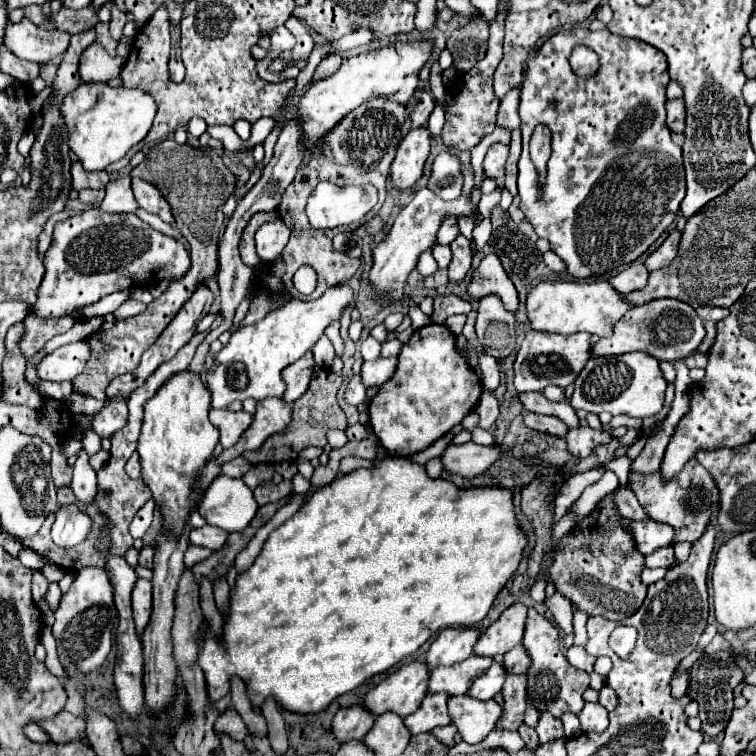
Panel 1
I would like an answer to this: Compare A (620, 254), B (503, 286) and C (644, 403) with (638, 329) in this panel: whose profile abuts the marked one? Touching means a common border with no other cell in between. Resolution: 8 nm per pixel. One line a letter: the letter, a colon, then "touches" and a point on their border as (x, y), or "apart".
A: apart
B: apart
C: touches (626, 353)

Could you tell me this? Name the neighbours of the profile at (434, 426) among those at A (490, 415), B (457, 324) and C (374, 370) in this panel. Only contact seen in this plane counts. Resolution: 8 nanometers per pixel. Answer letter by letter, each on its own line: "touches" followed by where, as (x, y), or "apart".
A: touches (478, 401)
B: touches (449, 330)
C: touches (393, 373)

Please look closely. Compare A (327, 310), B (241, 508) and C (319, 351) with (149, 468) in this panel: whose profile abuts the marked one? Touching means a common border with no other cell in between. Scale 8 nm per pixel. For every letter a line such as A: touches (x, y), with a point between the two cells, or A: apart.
A: touches (210, 394)
B: touches (199, 500)
C: apart

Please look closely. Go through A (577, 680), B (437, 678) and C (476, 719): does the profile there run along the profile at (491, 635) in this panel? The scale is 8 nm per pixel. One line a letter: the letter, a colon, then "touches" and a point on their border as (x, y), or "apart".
A: touches (524, 625)
B: touches (484, 656)
C: apart

